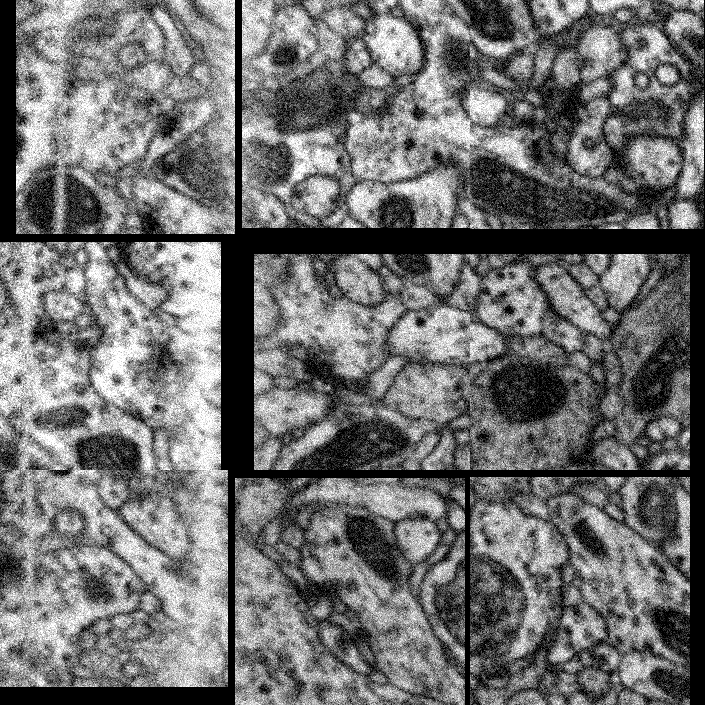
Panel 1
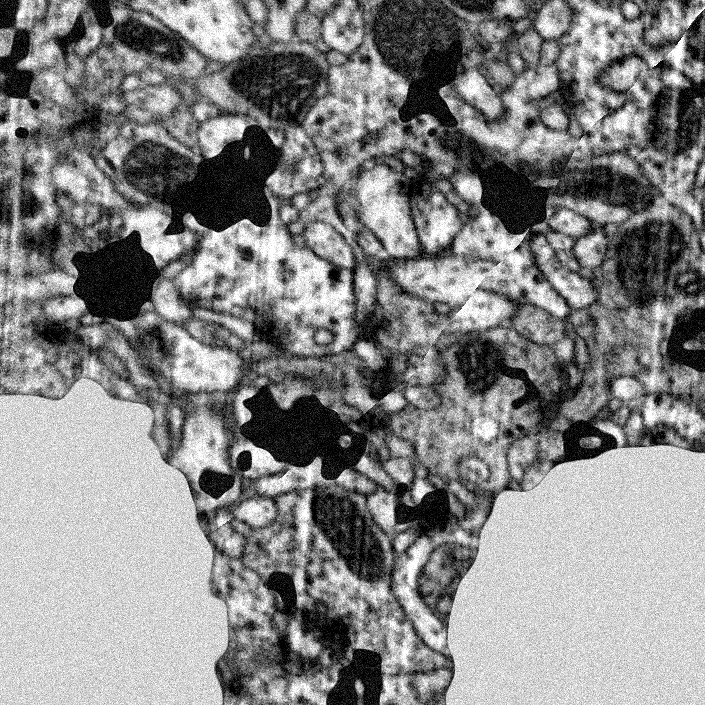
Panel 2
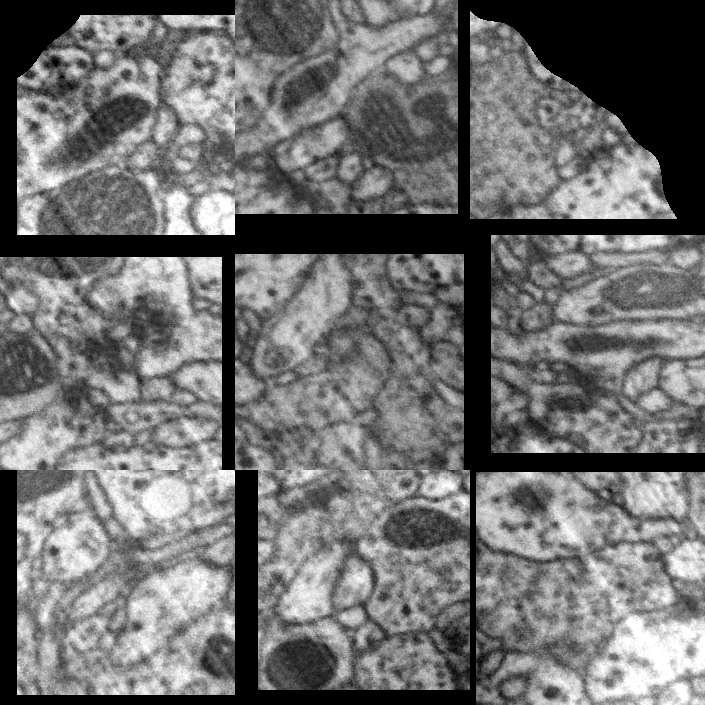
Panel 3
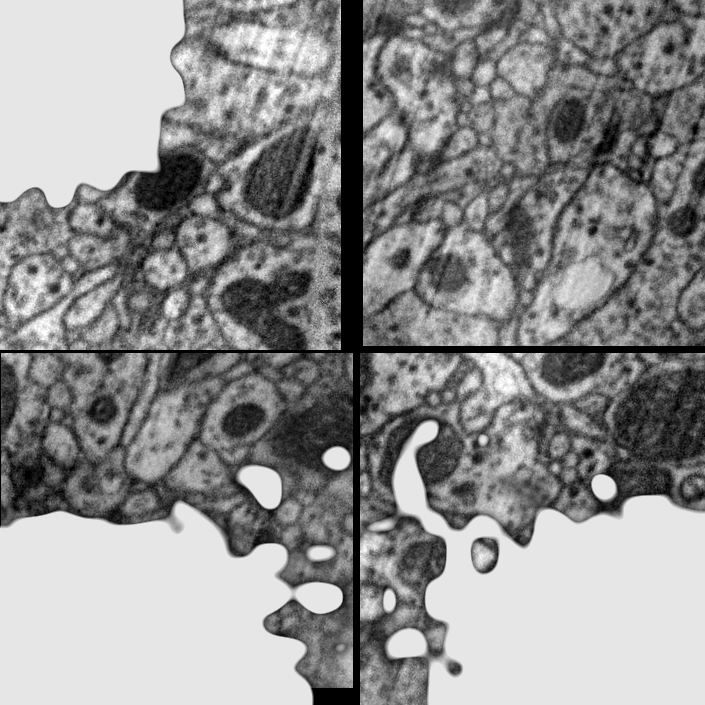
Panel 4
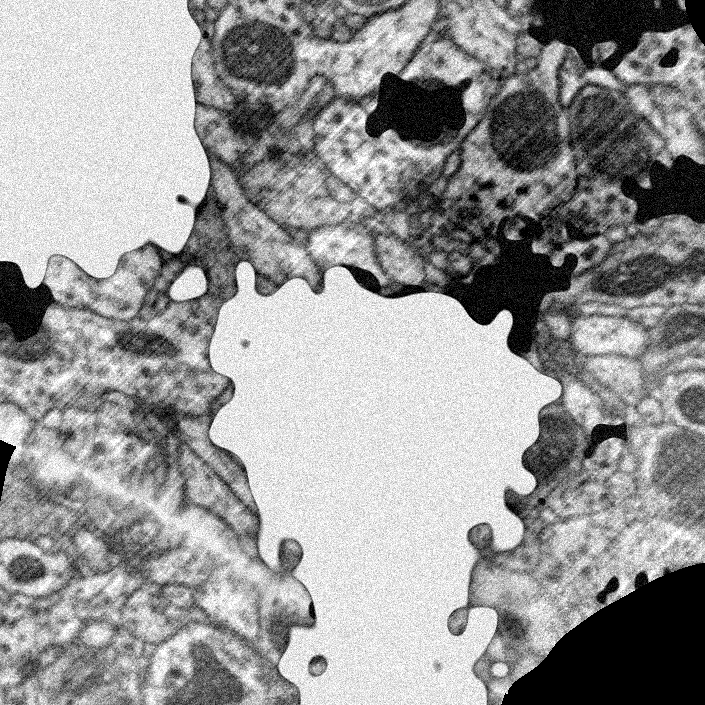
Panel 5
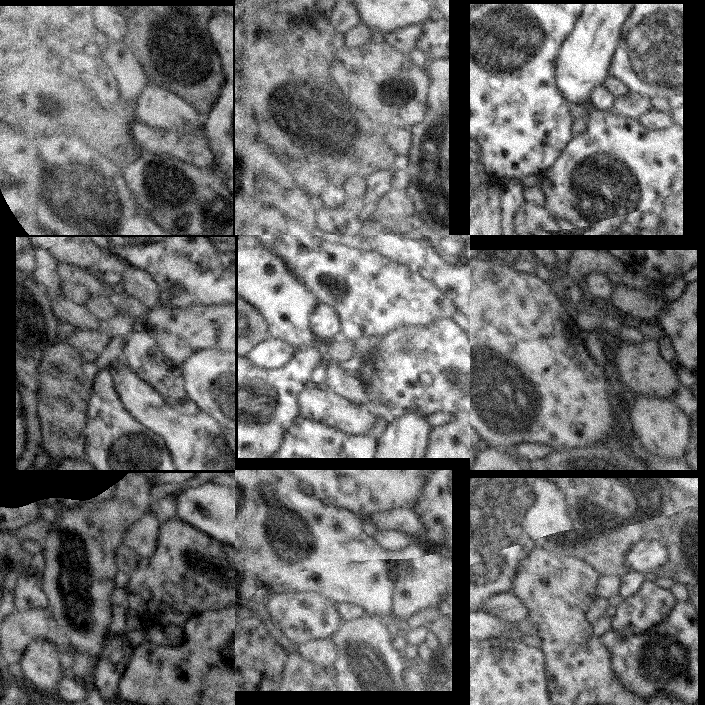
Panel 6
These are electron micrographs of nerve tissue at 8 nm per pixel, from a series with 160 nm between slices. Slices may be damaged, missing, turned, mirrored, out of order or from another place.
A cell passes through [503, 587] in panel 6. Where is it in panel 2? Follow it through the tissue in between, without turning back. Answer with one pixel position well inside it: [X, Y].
[257, 513]

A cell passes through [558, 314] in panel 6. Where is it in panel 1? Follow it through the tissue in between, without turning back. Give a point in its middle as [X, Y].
[342, 342]

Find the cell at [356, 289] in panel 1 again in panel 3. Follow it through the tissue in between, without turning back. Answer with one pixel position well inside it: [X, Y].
[179, 434]

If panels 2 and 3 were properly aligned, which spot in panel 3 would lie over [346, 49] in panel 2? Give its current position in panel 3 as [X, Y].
[26, 293]

